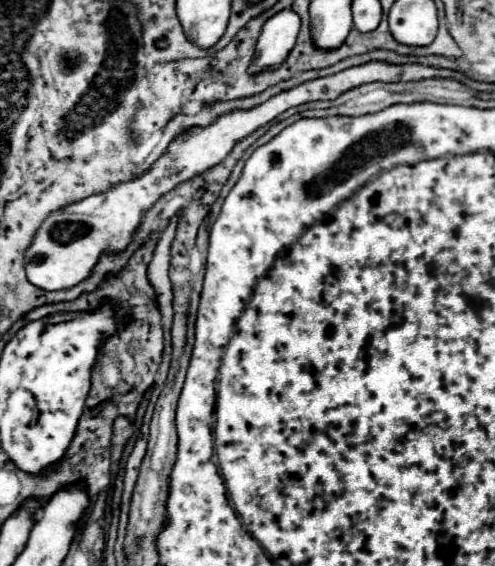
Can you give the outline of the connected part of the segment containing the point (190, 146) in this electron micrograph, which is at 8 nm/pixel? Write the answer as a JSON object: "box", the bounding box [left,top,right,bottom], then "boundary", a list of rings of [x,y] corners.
{"box":[26,62,464,290],"boundary":[[[368,62],[362,66],[354,66],[348,70],[342,70],[334,76],[318,78],[306,84],[300,84],[292,90],[280,92],[278,96],[270,98],[268,102],[252,108],[252,110],[236,110],[222,118],[218,118],[214,124],[206,128],[192,128],[192,132],[186,132],[168,148],[168,156],[162,156],[144,176],[118,184],[116,188],[110,188],[108,192],[102,192],[100,196],[88,196],[88,200],[82,200],[80,204],[70,204],[68,208],[62,208],[60,212],[52,212],[48,220],[40,226],[40,232],[36,232],[36,240],[28,248],[26,256],[26,274],[32,284],[44,290],[66,290],[72,288],[86,278],[92,276],[98,260],[102,254],[116,254],[128,248],[132,242],[134,232],[138,230],[144,212],[148,212],[160,196],[174,190],[178,184],[192,180],[194,176],[204,174],[206,170],[220,164],[236,142],[258,130],[260,126],[272,122],[276,116],[286,112],[288,108],[314,102],[314,100],[336,100],[340,94],[368,84],[368,82],[418,82],[424,78],[452,78],[462,82],[464,76],[454,70],[442,70],[442,68],[430,68],[420,64],[404,64],[394,66],[386,62]]]}

